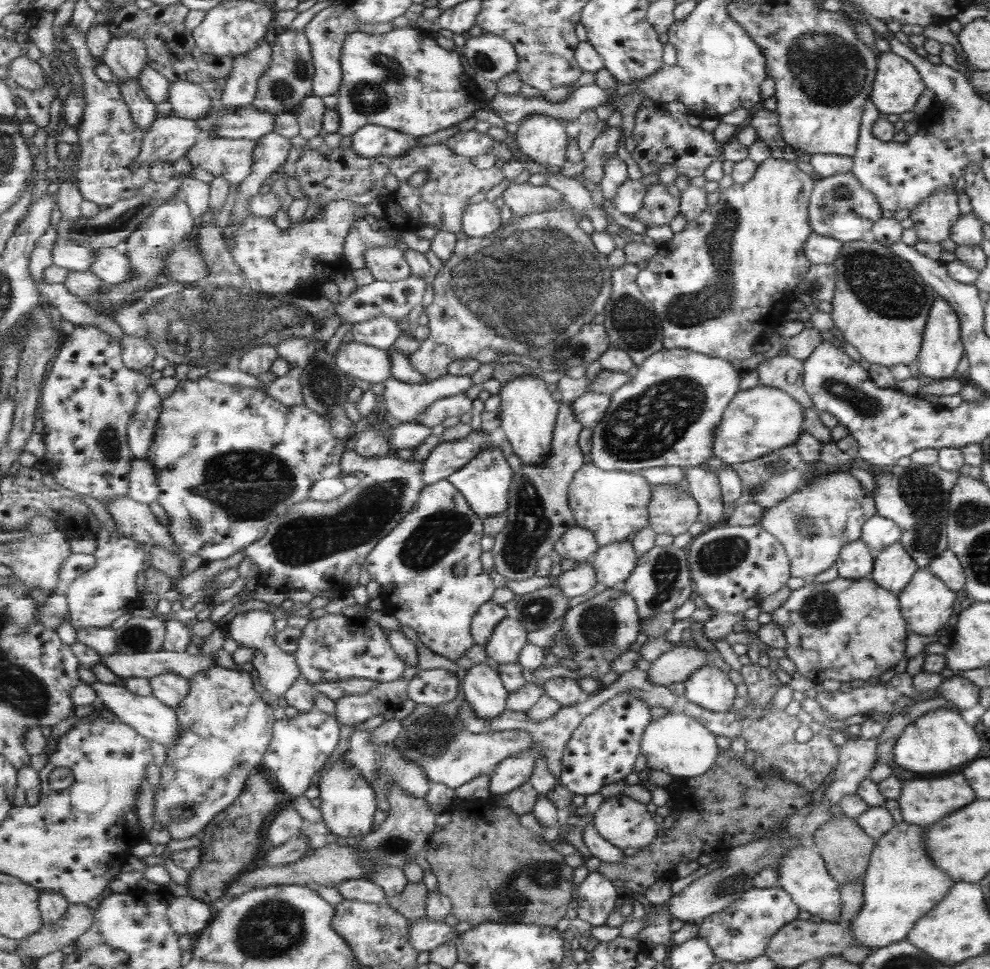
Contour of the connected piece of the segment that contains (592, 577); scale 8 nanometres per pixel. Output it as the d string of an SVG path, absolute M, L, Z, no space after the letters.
M587 562L575 566L573 569L561 572L557 578L558 587L568 596L583 596L589 590L597 586L598 572L595 570L593 562Z

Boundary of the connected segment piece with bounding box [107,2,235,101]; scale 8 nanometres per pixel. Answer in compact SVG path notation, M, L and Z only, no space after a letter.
M182 2L173 6L154 4L150 9L144 10L138 8L135 3L128 3L107 25L112 36L135 35L139 40L144 40L149 65L171 82L189 81L200 84L210 93L212 99L221 101L227 81L233 72L235 57L207 54L197 46L192 31L185 28L189 9Z

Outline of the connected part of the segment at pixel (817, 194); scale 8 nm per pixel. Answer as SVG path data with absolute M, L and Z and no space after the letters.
M851 172L815 181L808 198L807 222L812 232L819 236L833 237L843 243L850 240L873 241L870 228L884 214L875 197L857 182Z

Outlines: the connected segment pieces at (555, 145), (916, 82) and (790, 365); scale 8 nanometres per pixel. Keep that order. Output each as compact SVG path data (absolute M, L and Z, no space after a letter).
M533 113L519 125L516 144L537 163L563 167L568 164L569 136L559 120L543 113Z
M891 51L880 52L876 58L876 73L870 88L868 98L880 113L901 114L911 111L917 97L925 85L917 74L918 67L911 65L907 60Z
M787 354L763 359L755 368L757 369L757 386L778 388L802 407L815 409L800 381L802 368L802 361Z

